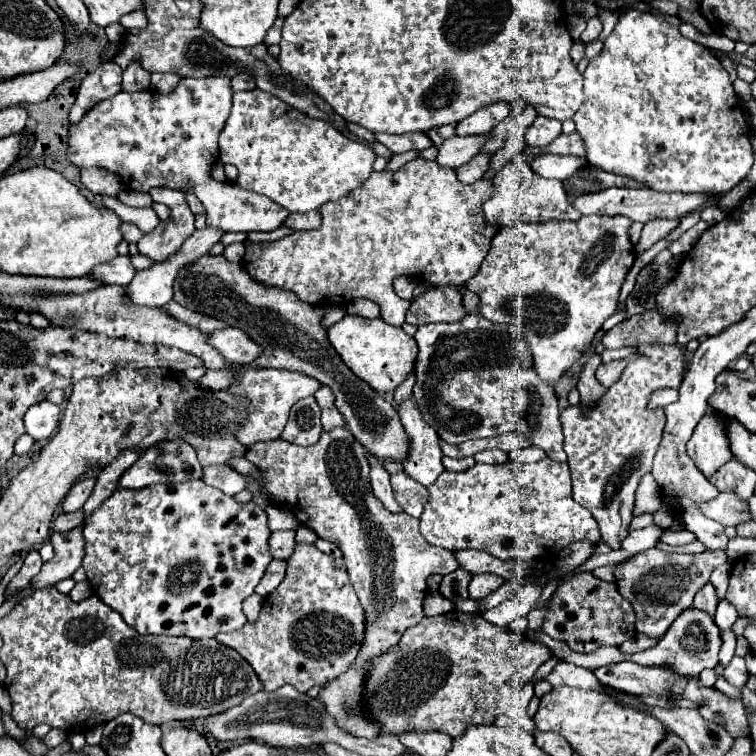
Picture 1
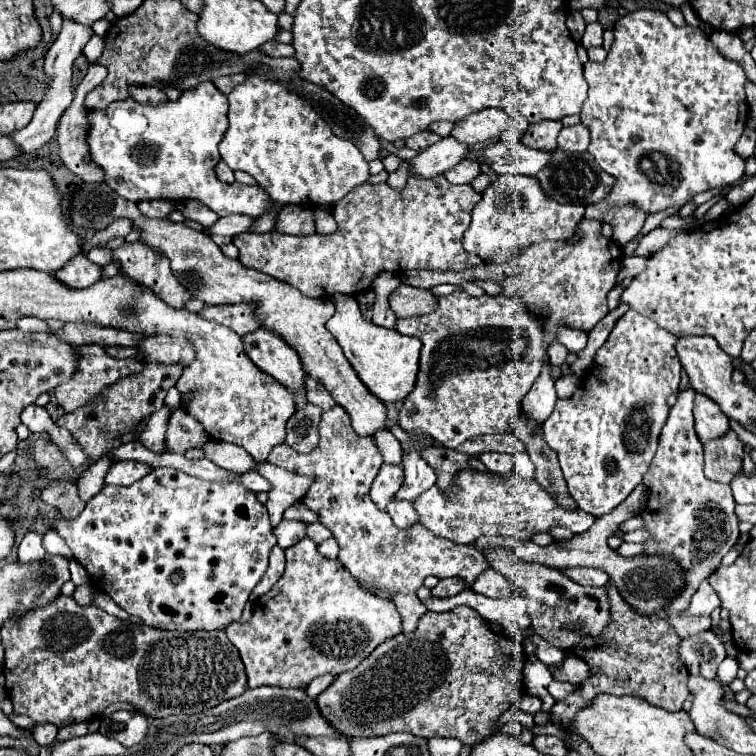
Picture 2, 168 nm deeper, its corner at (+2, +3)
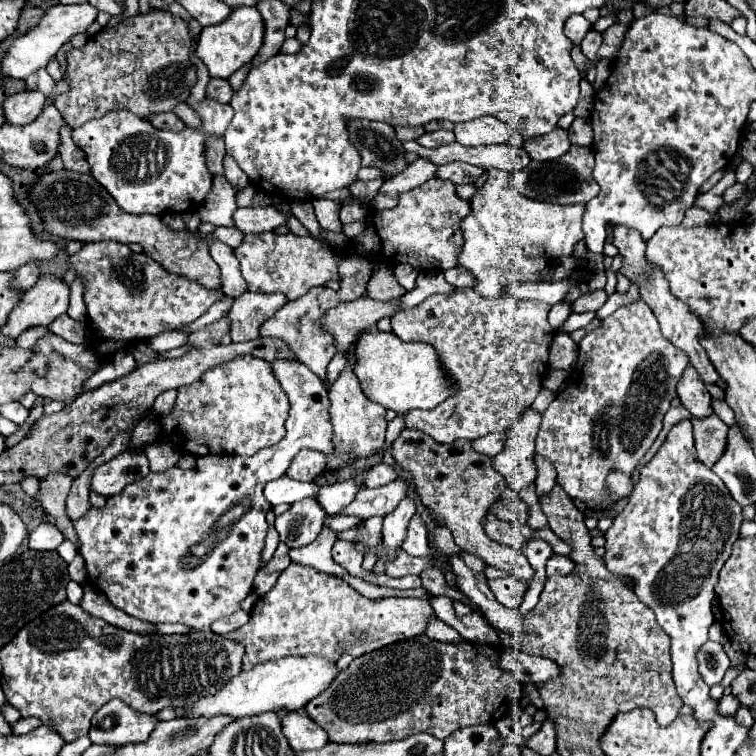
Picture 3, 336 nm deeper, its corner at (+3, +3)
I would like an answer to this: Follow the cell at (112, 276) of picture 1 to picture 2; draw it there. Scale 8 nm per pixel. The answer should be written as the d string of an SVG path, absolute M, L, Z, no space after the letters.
M75 256L63 268L59 268L59 272L55 272L53 276L59 278L59 282L63 282L67 288L79 290L95 284L95 280L101 280L101 266L93 264L85 256Z

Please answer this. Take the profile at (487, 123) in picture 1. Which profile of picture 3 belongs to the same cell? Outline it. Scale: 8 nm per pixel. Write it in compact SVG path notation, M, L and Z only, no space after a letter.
M482 116L468 122L454 124L456 142L462 146L484 146L484 144L504 144L510 138L510 128L498 118Z

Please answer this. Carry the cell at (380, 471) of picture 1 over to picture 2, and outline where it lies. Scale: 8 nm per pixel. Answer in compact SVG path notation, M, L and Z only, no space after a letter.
M391 500L391 504L387 506L387 514L393 518L393 524L401 530L411 530L419 522L419 514L415 512L411 502Z

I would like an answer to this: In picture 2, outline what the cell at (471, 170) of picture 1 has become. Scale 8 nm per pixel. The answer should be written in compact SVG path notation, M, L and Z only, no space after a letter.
M461 160L455 168L447 170L443 176L451 182L451 184L469 184L471 180L475 180L481 174L479 164L475 160Z

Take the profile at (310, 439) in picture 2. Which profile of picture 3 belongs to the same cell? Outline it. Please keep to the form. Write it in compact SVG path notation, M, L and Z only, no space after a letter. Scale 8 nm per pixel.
M304 448L302 452L298 452L298 456L294 456L286 474L294 480L314 480L324 470L324 464L326 464L324 452Z

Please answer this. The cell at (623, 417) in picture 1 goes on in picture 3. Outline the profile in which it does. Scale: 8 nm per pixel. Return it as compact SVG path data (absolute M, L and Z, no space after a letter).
M644 302L618 308L612 316L602 320L600 328L588 332L578 348L578 364L570 374L566 390L560 392L542 414L540 432L536 436L536 454L546 456L554 464L558 472L556 482L570 498L594 508L594 504L608 504L606 476L610 472L622 470L632 476L640 468L646 452L652 448L662 430L664 414L676 396L676 384L688 362L686 354L678 352L660 334L658 320Z

